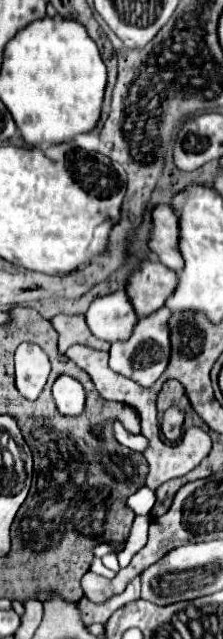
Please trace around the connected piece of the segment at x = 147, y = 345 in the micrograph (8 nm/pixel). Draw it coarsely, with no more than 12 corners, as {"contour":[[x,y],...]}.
{"contour":[[170,309],[112,343],[112,371],[152,387],[172,355]]}

